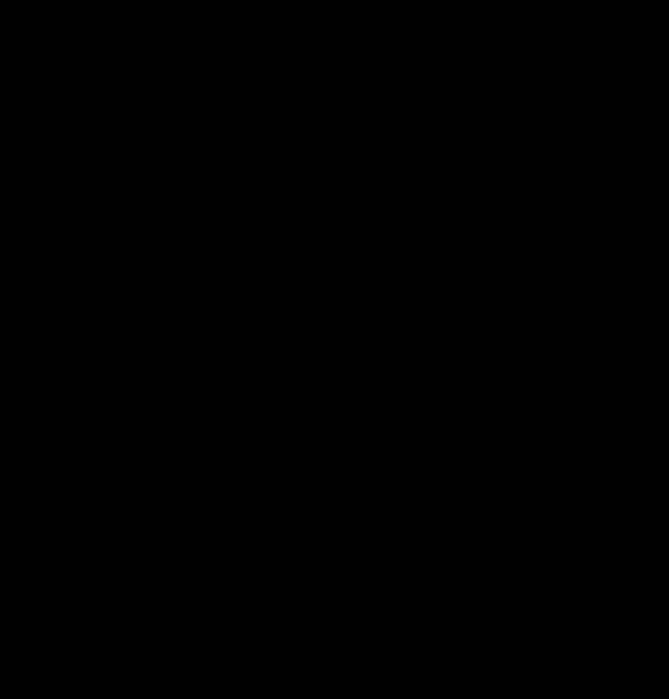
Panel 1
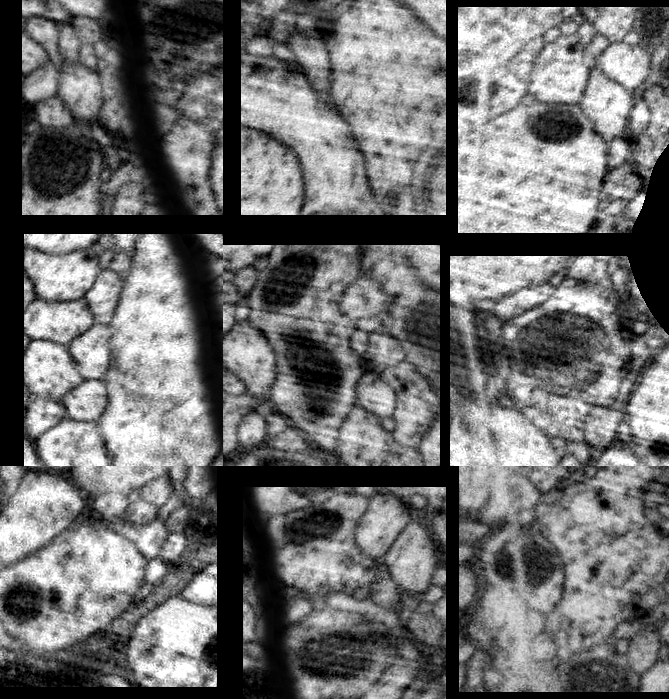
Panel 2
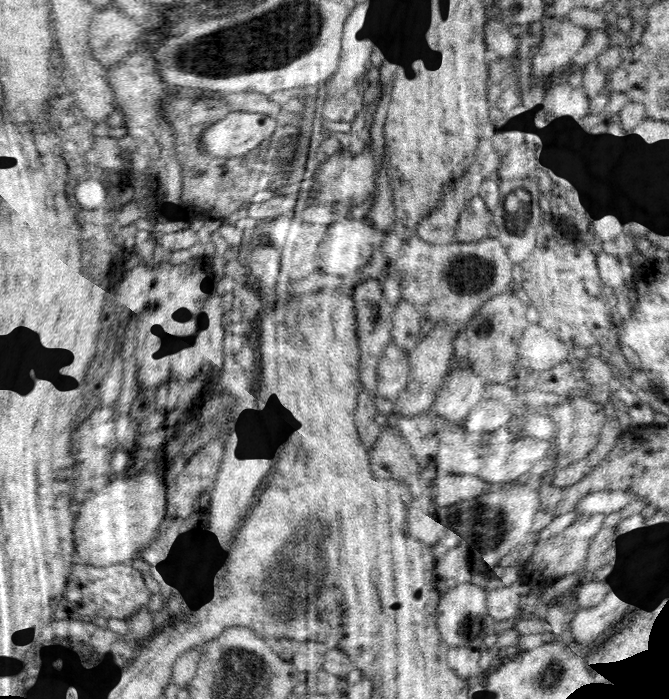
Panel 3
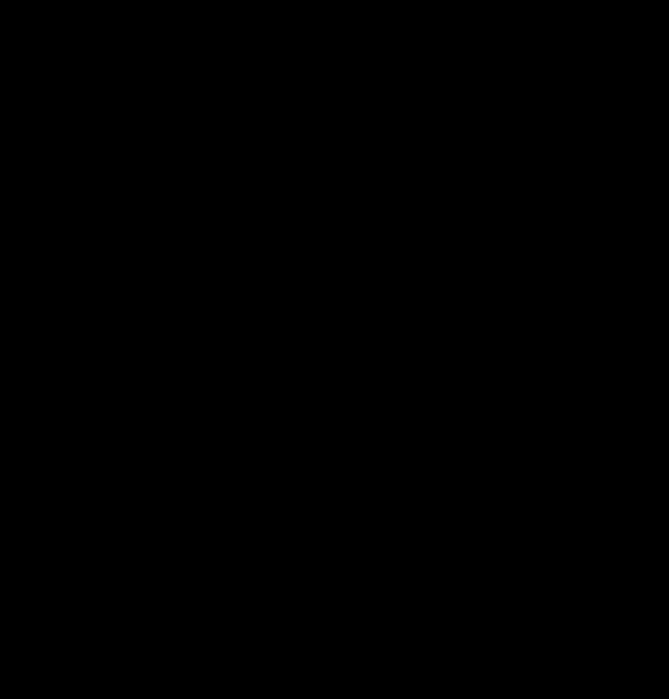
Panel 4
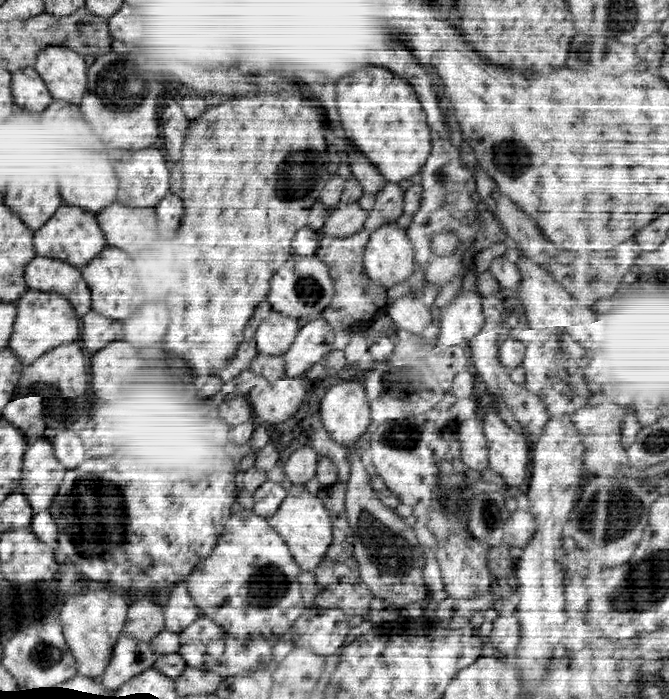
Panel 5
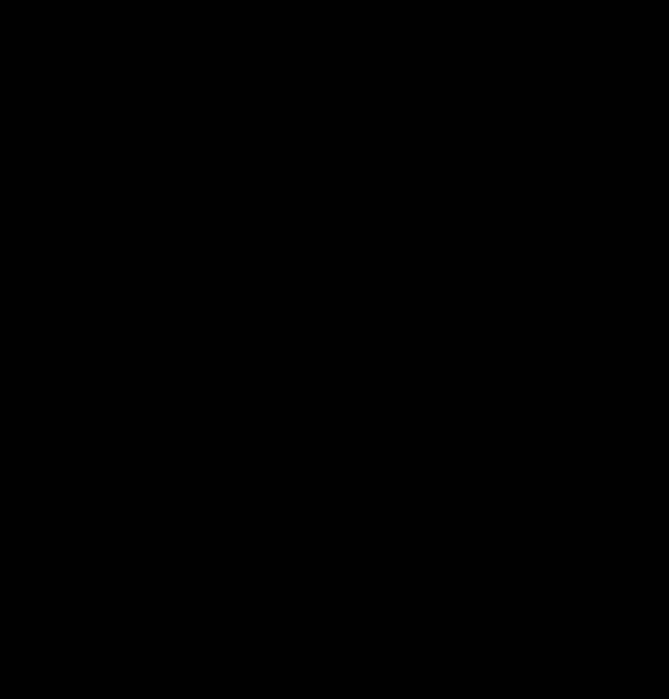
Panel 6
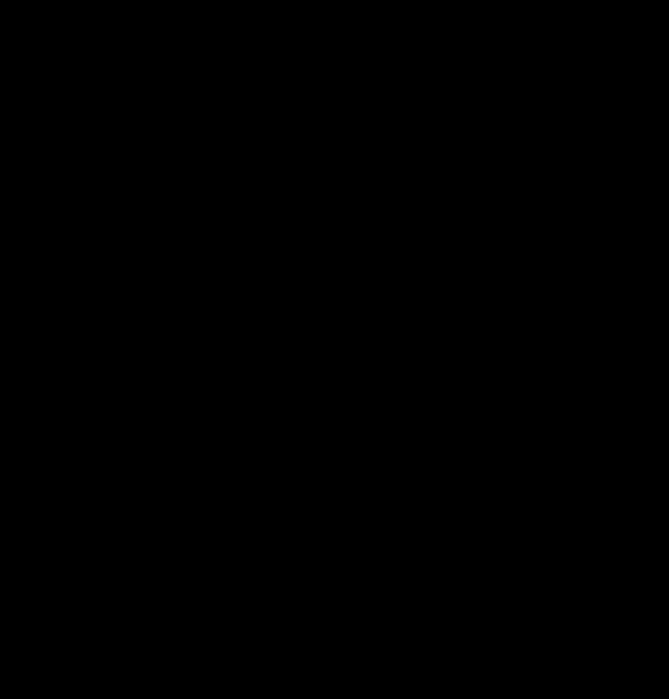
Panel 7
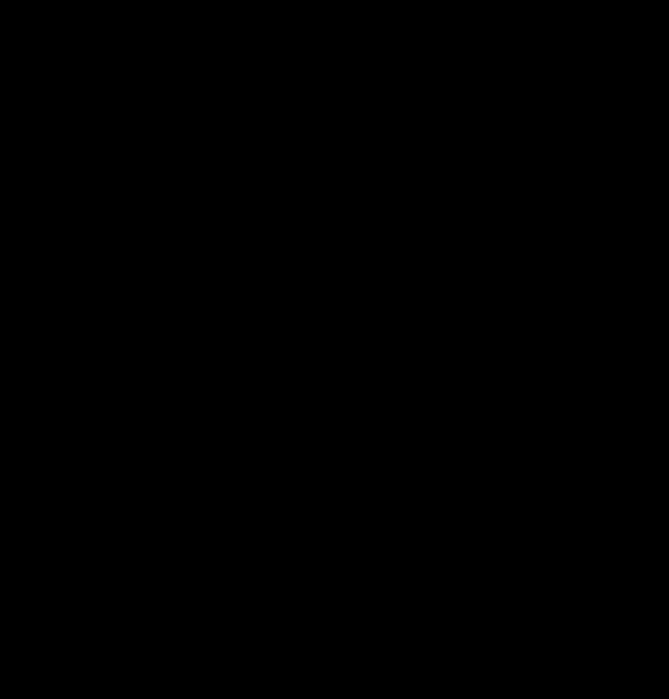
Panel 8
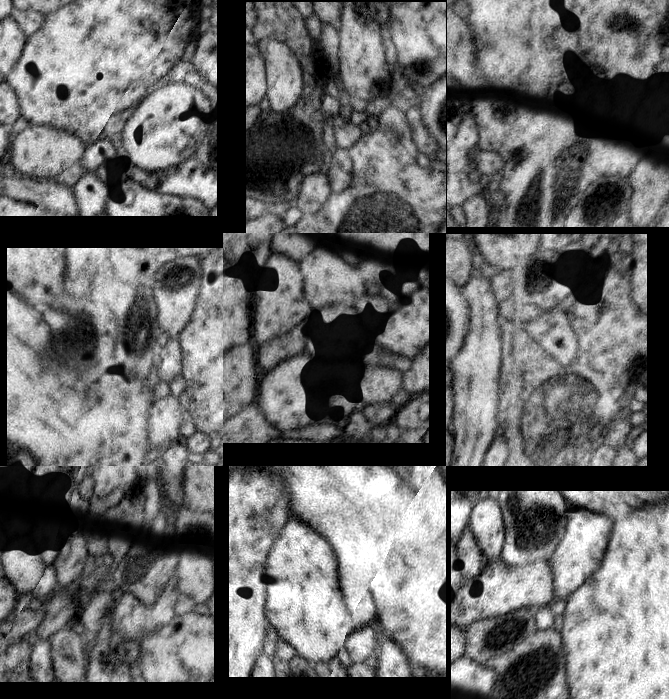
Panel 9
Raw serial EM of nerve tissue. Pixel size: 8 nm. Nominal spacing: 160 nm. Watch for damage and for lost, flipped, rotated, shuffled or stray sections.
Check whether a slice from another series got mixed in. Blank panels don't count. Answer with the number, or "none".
3

